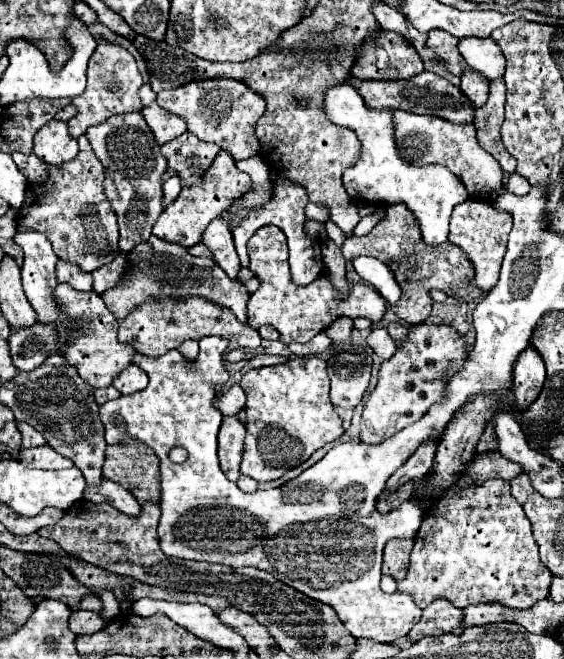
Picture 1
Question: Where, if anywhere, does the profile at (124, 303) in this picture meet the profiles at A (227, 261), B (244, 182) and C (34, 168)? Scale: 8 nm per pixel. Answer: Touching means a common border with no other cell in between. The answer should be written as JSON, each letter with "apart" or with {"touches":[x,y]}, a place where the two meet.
{"A":{"touches":[223,270]},"B":{"touches":[169,240]},"C":"apart"}

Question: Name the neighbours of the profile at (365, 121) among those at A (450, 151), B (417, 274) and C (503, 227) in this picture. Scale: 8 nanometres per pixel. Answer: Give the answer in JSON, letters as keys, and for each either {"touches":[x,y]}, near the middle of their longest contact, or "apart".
{"A":{"touches":[425,163]},"B":{"touches":[417,224]},"C":{"touches":[452,211]}}

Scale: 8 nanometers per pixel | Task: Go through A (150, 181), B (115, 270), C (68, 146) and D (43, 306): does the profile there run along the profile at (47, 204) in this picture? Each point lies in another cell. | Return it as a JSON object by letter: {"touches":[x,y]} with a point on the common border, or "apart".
{"A":{"touches":[103,190]},"B":{"touches":[106,263]},"C":{"touches":[69,160]},"D":{"touches":[45,235]}}

